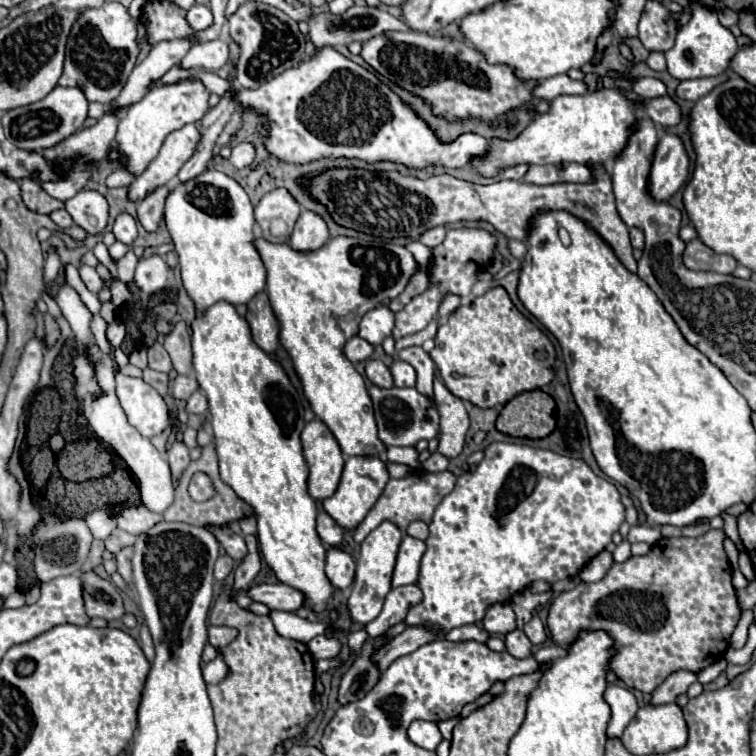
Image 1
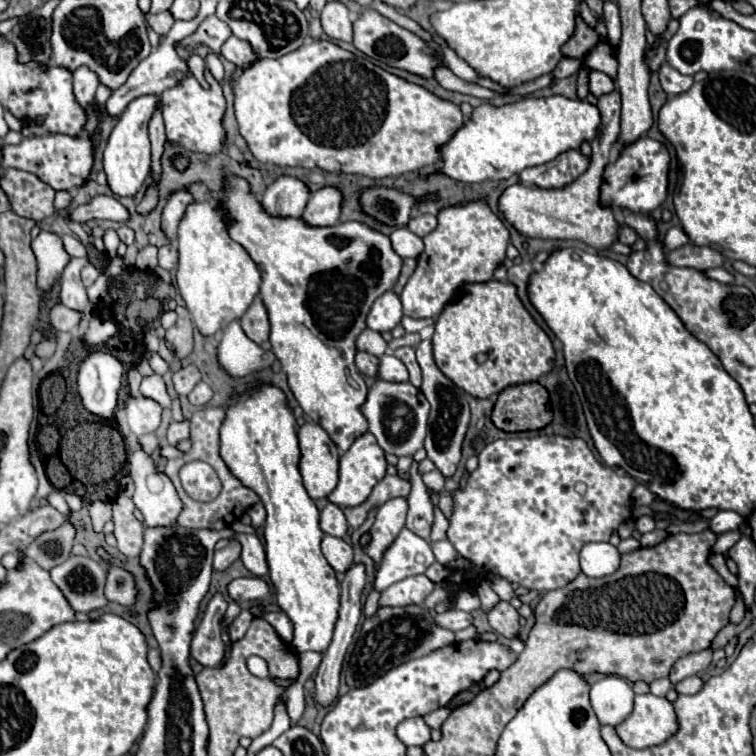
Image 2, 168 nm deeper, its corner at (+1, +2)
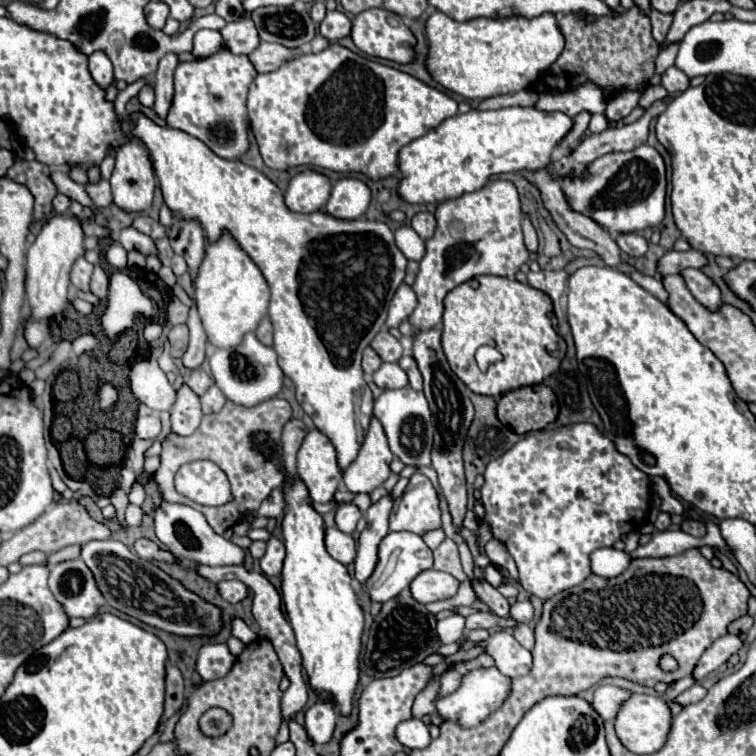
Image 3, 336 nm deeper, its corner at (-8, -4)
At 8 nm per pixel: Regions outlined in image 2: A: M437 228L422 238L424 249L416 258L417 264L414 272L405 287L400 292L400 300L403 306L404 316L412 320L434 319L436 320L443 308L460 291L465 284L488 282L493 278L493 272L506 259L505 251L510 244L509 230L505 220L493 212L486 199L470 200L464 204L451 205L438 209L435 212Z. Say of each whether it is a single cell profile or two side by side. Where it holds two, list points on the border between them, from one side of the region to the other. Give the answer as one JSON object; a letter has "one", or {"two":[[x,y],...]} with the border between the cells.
{"A":"one"}

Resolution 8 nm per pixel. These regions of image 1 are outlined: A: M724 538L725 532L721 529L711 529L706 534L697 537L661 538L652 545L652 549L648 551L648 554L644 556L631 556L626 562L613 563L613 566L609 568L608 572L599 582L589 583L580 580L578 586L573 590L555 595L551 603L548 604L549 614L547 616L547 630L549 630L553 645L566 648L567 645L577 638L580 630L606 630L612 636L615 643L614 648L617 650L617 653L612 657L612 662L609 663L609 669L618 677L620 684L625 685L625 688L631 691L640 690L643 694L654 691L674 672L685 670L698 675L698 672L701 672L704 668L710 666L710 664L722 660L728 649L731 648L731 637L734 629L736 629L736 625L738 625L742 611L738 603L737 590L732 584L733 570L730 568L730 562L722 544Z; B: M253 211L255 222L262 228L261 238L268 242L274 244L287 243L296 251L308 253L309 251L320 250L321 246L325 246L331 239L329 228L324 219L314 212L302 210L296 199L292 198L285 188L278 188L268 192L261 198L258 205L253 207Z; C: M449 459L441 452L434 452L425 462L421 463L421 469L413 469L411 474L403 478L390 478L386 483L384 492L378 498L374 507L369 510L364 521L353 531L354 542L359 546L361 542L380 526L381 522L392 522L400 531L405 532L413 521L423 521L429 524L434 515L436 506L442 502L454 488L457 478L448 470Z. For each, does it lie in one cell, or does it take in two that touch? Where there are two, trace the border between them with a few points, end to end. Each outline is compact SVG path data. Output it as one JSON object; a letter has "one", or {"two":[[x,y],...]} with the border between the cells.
{"A":"one","B":{"two":[[302,210],[295,221],[288,242]]},"C":{"two":[[422,468],[425,467],[429,471],[447,469]]}}

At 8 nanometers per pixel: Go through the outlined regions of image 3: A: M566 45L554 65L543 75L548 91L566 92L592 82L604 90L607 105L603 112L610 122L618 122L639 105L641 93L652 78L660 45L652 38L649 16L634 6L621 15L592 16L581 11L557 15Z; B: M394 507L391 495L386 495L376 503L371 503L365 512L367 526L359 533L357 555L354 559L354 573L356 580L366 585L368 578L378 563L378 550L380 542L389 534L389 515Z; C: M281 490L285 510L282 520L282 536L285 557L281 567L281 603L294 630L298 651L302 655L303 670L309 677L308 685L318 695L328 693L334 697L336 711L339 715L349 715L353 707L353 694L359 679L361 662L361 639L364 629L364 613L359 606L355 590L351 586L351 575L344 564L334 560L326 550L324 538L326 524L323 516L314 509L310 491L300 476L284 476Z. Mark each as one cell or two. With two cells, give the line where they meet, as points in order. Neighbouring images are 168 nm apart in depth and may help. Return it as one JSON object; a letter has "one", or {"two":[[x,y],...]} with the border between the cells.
{"A":{"two":[[642,89],[626,87],[620,89],[607,99]]},"B":"one","C":"one"}

